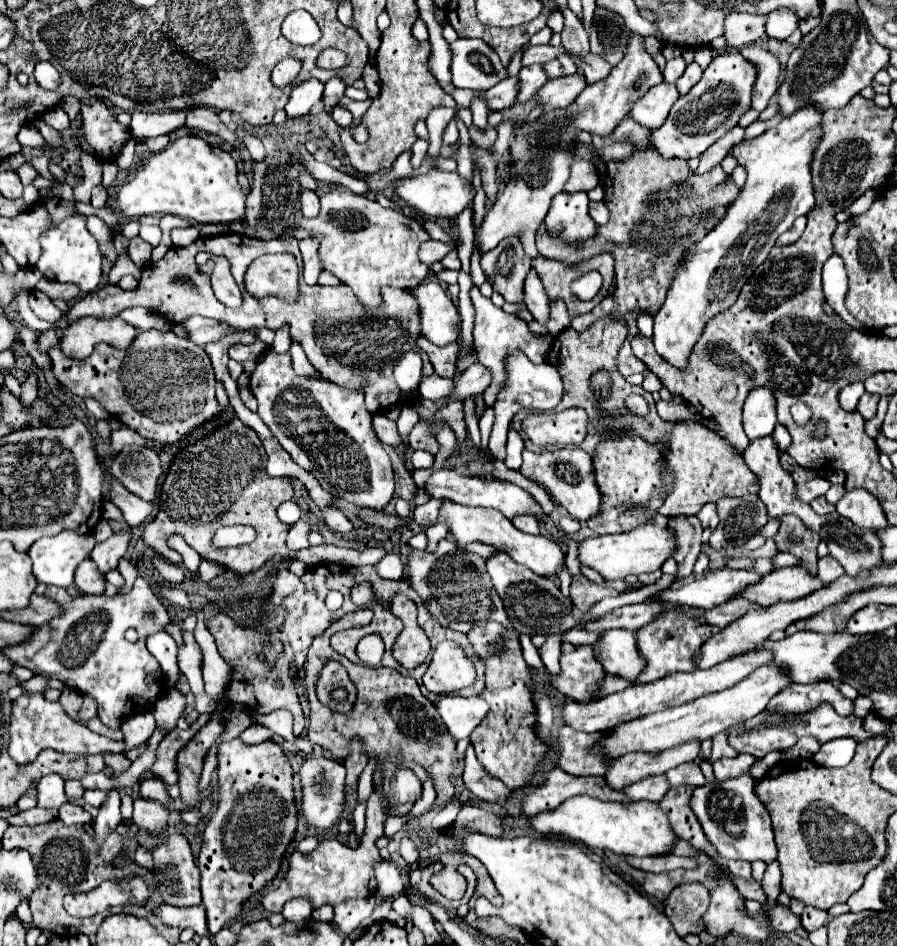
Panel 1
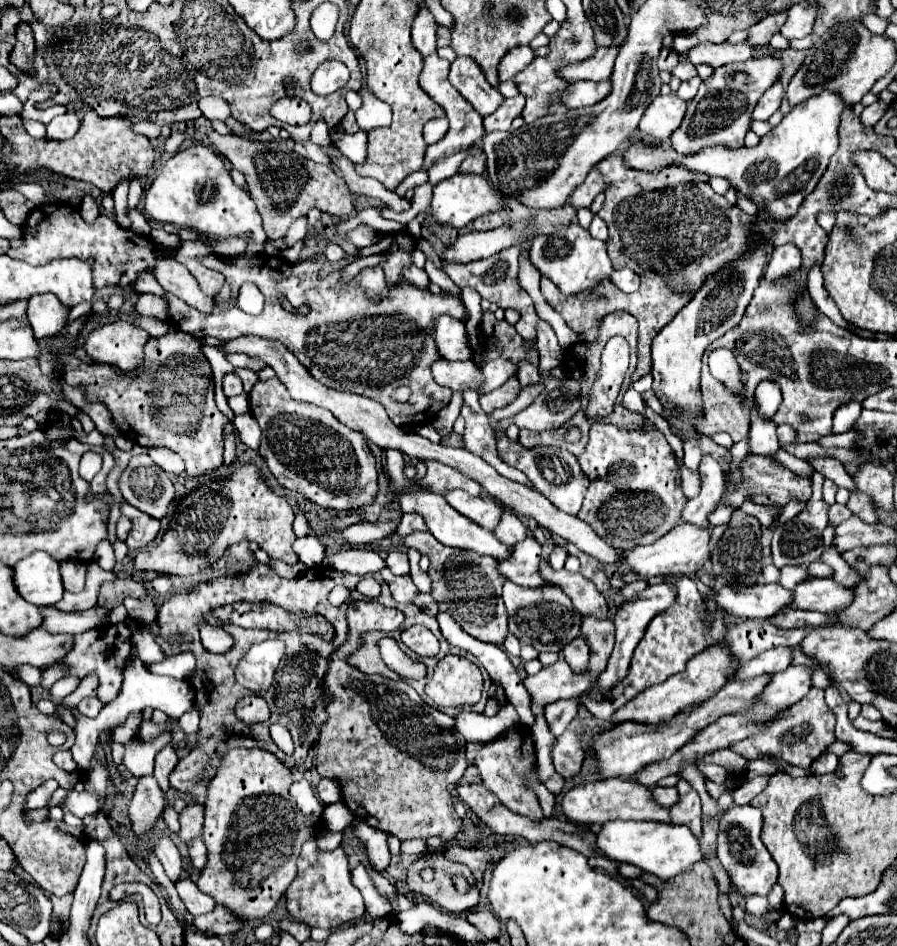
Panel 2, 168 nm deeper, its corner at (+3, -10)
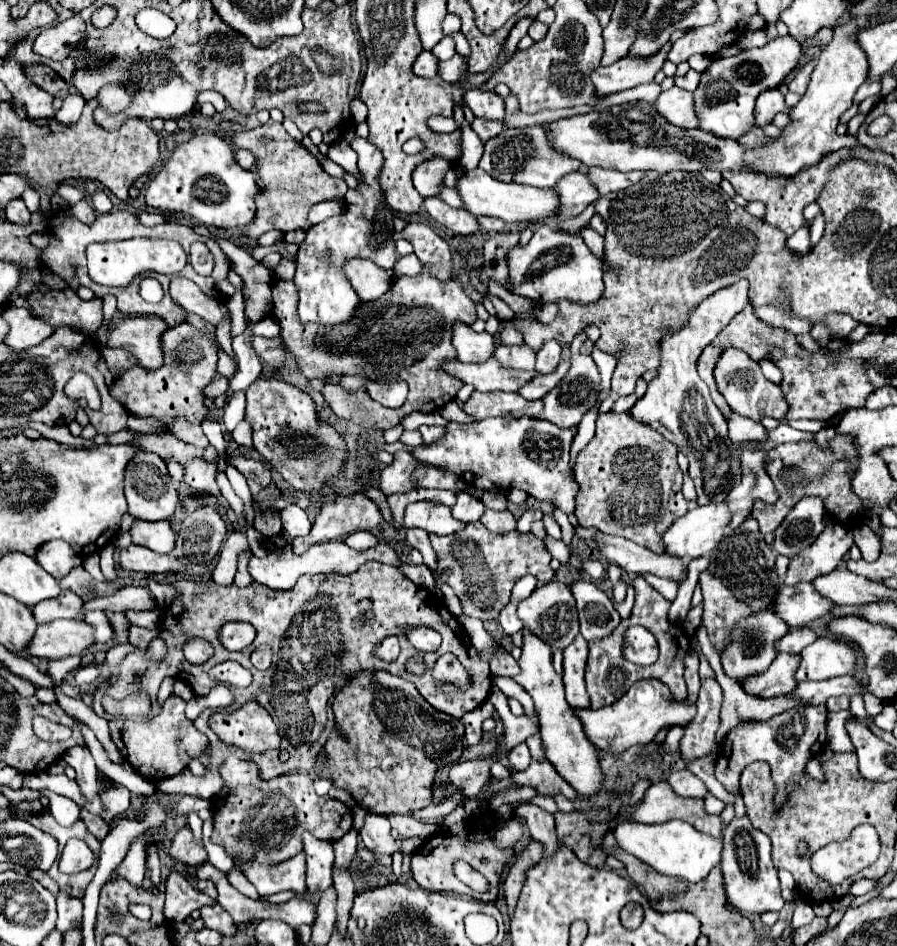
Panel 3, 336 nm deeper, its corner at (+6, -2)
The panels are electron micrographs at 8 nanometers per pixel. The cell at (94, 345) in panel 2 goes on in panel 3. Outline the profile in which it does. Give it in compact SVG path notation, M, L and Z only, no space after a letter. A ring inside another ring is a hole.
M137 316L123 318L115 322L109 334L109 348L125 348L141 362L147 370L157 370L163 366L163 348L161 336L167 330L167 322L155 316Z

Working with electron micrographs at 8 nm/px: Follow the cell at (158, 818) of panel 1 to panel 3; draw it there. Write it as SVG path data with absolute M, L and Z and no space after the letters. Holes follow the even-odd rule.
M171 872L165 882L165 906L163 914L169 922L183 922L193 910L199 910L201 906L215 904L213 898L207 898L205 894L197 892L185 876Z

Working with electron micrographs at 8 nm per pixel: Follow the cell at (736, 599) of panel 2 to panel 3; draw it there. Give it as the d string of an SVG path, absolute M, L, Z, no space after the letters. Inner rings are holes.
M801 582L797 586L781 586L775 604L771 606L773 612L777 612L791 628L805 626L807 622L813 622L817 618L831 616L831 608L837 604L823 598L815 586Z

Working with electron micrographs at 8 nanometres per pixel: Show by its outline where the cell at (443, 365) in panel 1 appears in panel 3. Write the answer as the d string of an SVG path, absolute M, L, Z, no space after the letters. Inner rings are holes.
M495 358L483 362L483 364L465 364L459 360L453 362L445 362L443 368L457 376L459 380L463 380L465 384L475 386L475 390L479 392L517 392L521 386L525 386L527 382L531 382L537 372L535 370L503 370L503 366L499 366L499 362L495 362Z

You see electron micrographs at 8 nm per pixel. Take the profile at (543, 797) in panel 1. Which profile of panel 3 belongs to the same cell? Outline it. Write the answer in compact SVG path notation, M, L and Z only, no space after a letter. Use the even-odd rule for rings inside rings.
M667 782L653 784L645 792L641 806L635 806L631 814L635 822L645 822L645 824L659 824L679 818L711 836L721 836L723 830L721 818L705 812L703 800L683 798L675 794Z

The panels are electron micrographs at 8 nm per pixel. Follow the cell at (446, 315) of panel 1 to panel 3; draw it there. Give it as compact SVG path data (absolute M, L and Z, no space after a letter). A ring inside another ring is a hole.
M455 324L453 346L457 348L459 362L487 362L489 358L493 358L497 340L487 332L477 334L467 324Z

